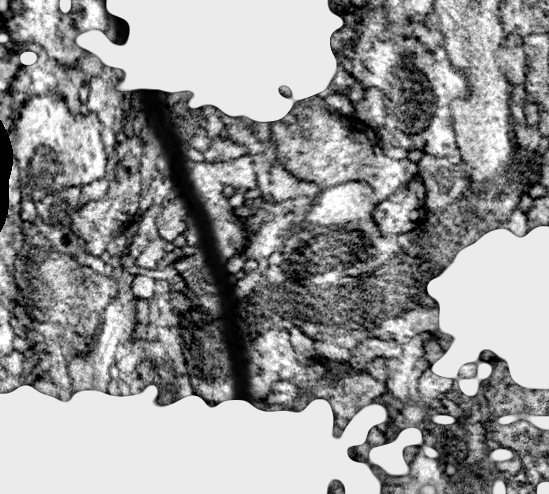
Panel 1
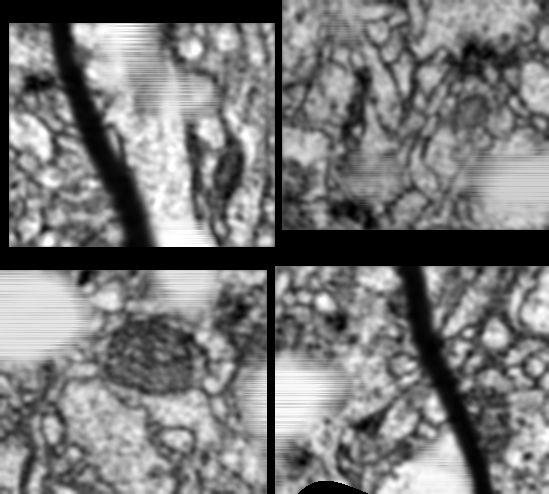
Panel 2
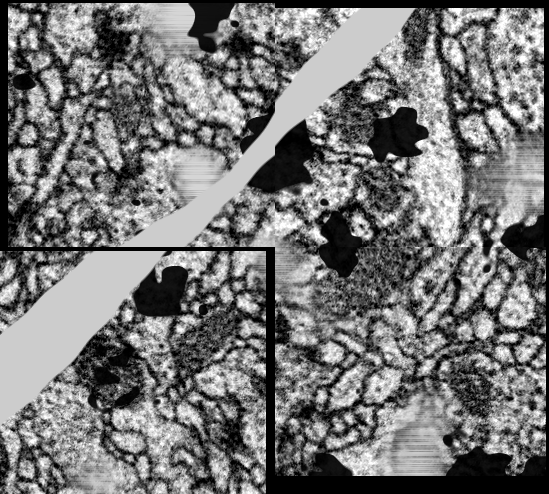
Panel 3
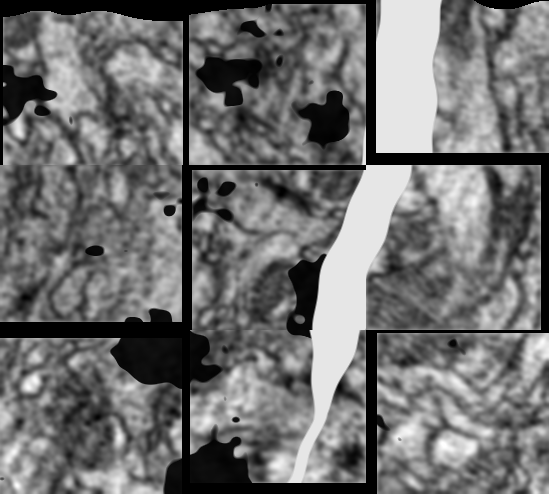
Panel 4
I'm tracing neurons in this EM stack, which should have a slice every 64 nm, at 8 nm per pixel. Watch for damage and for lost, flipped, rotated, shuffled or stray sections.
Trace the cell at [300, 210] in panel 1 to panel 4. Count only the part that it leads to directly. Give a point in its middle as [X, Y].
[229, 288]

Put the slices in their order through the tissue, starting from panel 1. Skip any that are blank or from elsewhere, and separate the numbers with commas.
1, 4, 3, 2

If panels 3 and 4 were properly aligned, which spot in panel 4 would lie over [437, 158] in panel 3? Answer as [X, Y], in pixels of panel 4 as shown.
[464, 196]

